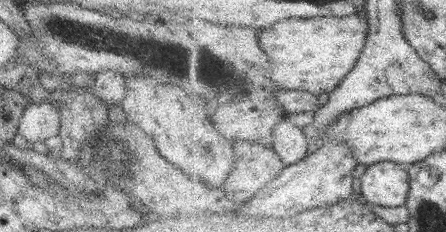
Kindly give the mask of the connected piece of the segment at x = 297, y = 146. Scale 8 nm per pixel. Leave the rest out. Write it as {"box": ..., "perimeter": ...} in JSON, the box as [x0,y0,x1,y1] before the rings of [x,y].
{"box":[273,116,309,167],"perimeter":[[[288,116],[279,120],[279,124],[275,124],[273,131],[275,131],[273,148],[286,167],[298,164],[308,158],[309,144],[307,144],[304,129],[289,122]]]}

